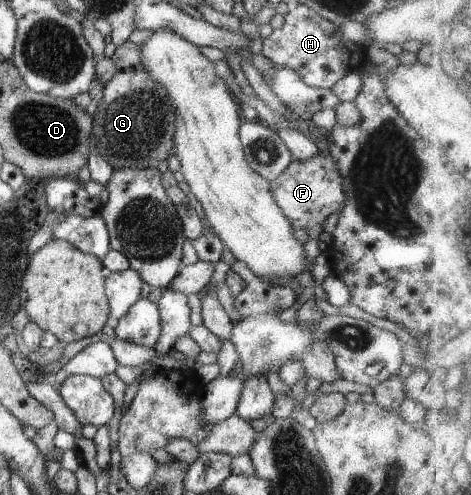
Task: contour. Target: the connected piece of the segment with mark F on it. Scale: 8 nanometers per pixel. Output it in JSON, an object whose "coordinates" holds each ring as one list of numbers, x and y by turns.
{"coordinates":[[329,150,305,161,293,160,282,174,269,183,276,204,292,223,293,229,305,230,310,239,318,240,324,221,334,212,341,213,347,201,339,166]]}

